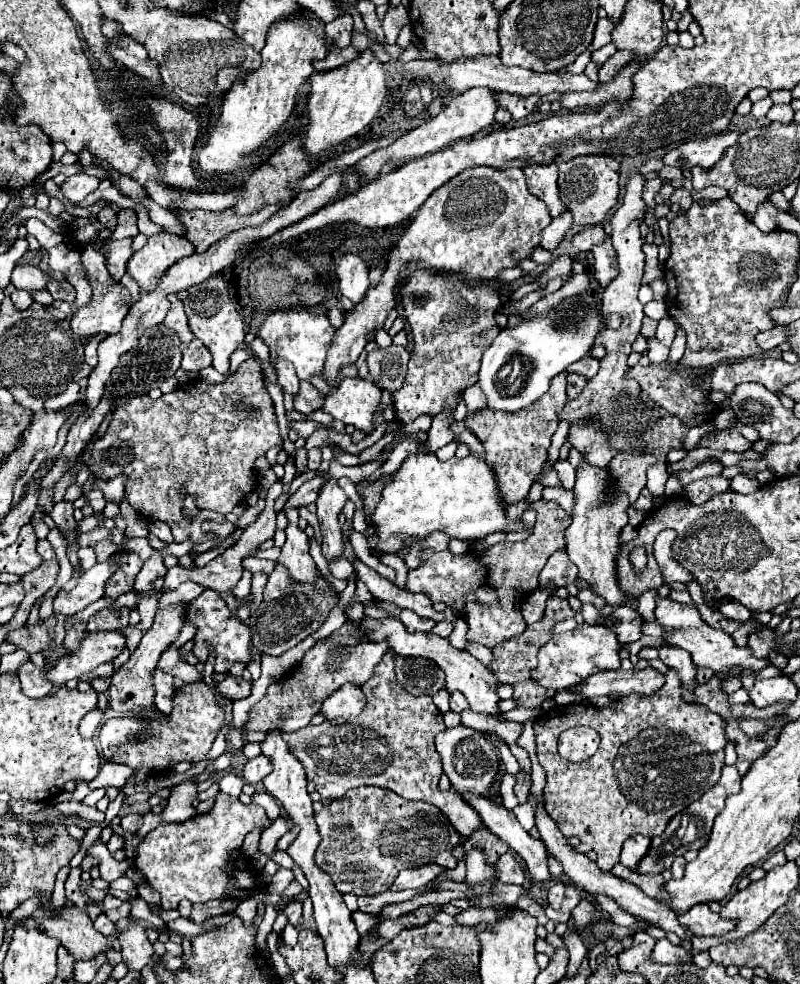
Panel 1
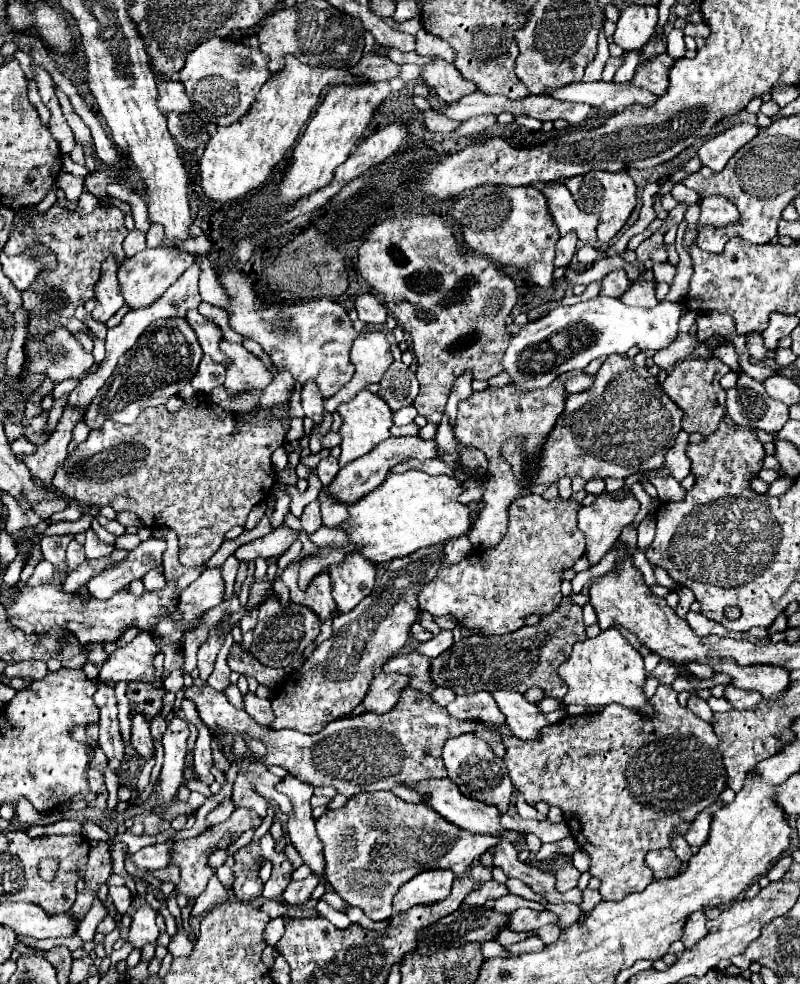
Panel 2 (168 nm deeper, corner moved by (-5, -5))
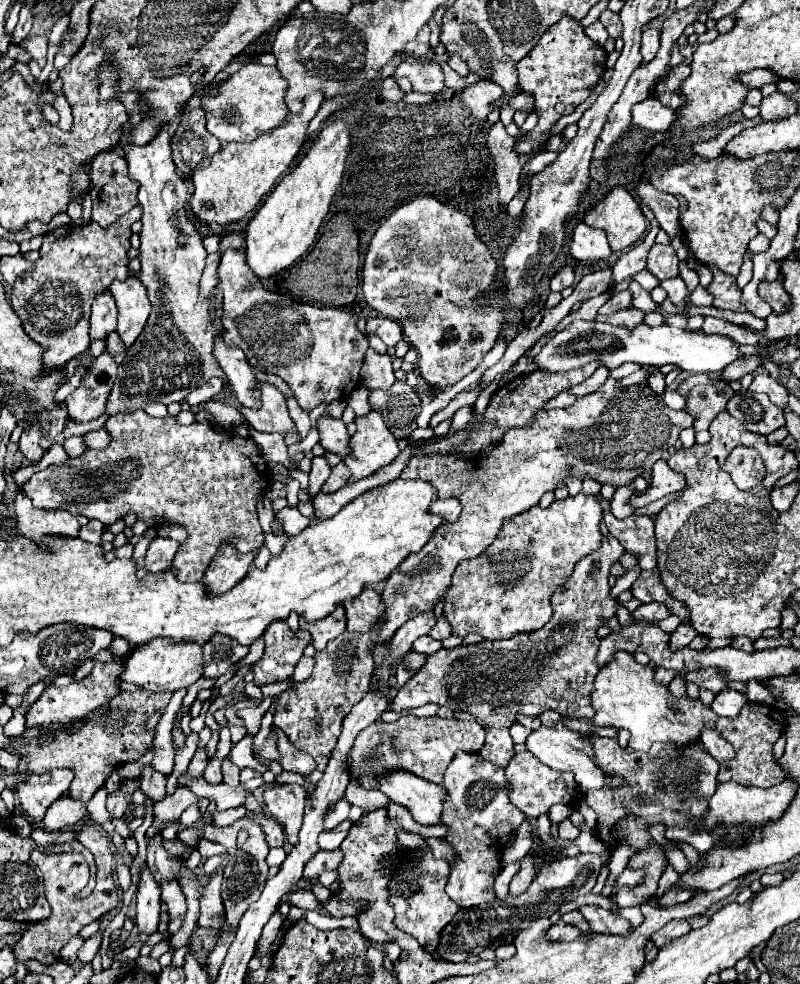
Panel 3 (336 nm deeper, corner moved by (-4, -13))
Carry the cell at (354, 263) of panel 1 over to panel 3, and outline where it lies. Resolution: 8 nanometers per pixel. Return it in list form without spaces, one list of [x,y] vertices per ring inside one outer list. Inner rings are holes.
[[[377,316],[377,318],[369,318],[367,320],[367,332],[371,334],[377,334],[387,346],[395,346],[403,332],[401,332],[401,324],[391,320],[391,318],[385,318],[385,316]]]

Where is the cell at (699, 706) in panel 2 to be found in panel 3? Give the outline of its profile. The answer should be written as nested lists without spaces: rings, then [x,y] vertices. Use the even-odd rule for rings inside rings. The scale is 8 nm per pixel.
[[[711,726],[703,728],[703,732],[701,732],[701,742],[703,742],[703,746],[707,748],[707,752],[709,752],[717,762],[735,756],[733,746],[721,736],[721,732],[719,732],[717,728],[711,728]]]

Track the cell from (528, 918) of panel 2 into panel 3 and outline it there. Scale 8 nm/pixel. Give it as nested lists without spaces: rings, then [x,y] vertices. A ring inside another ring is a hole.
[[[559,920],[559,922],[555,922],[555,924],[547,930],[545,938],[549,938],[549,940],[573,940],[577,934],[579,934],[577,928],[573,928],[571,924],[565,924],[565,922]]]

